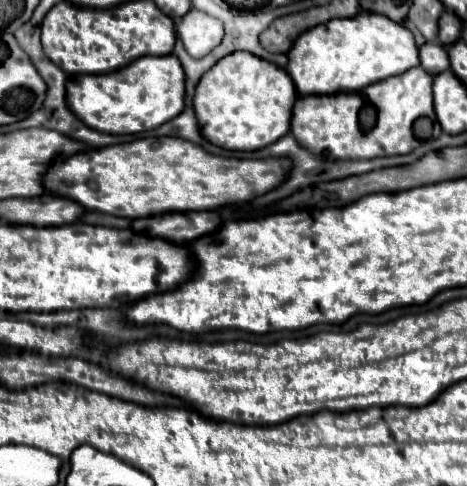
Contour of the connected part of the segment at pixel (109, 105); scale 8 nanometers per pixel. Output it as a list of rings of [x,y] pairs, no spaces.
[[[141,56],[137,62],[109,72],[109,74],[81,74],[69,76],[67,80],[67,102],[69,108],[93,130],[105,134],[137,134],[143,130],[153,130],[185,110],[185,72],[177,56]]]

